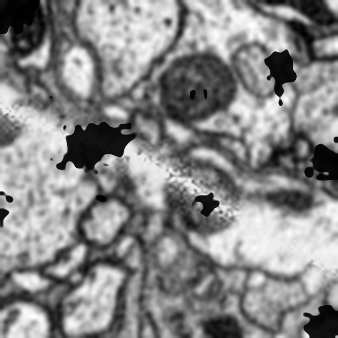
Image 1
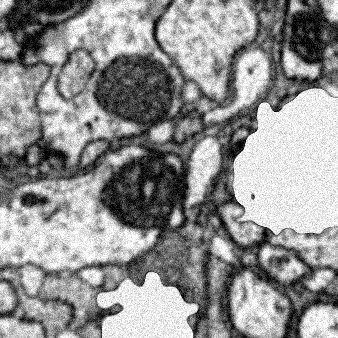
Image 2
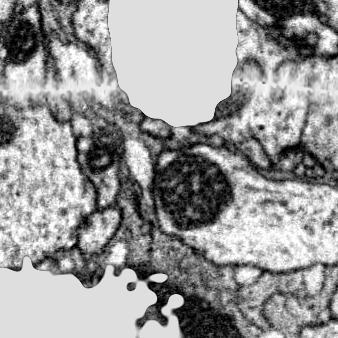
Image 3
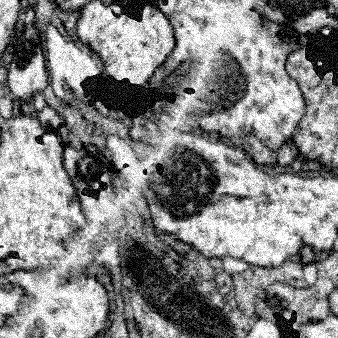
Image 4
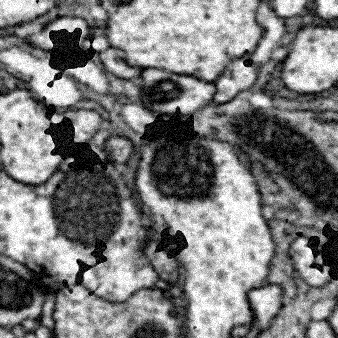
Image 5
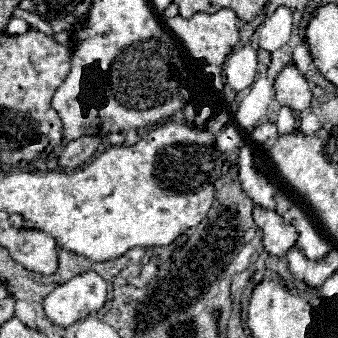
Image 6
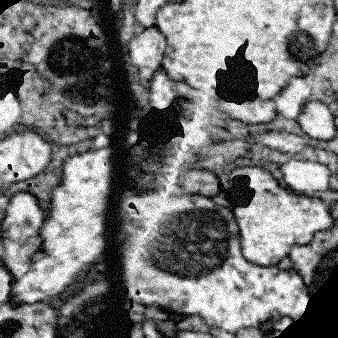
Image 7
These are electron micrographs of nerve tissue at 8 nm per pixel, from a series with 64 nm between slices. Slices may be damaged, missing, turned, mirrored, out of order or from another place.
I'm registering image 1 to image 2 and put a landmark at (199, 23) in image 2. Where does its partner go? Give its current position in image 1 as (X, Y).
(132, 20)

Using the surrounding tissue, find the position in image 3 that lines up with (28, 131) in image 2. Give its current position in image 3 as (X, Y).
(316, 132)

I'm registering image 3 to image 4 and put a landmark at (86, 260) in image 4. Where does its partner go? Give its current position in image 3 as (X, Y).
(92, 268)

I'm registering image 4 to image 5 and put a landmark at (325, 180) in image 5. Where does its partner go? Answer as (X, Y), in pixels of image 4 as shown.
(192, 320)

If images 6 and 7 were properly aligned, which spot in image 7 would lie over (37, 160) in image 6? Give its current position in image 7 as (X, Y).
(98, 279)

